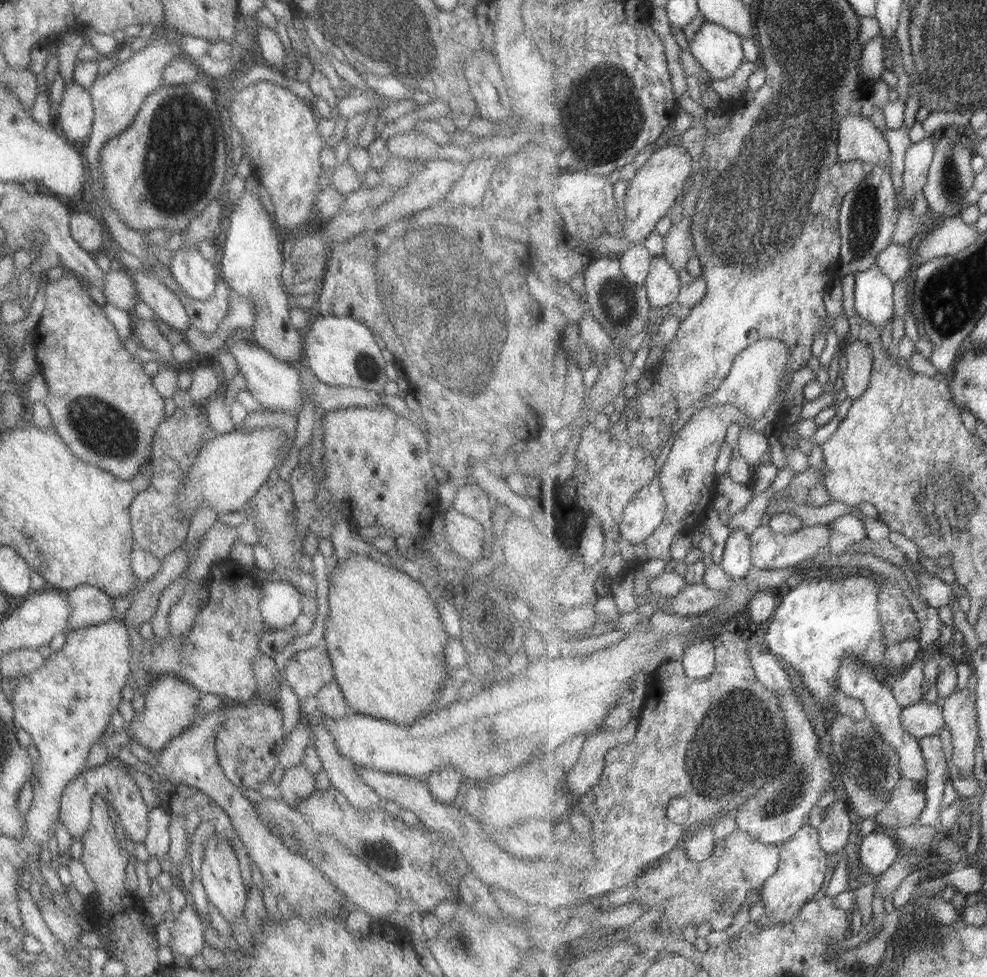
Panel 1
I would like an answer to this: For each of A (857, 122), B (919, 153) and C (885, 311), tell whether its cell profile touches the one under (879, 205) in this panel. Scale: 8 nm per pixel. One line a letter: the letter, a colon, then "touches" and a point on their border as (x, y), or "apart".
A: touches (881, 165)
B: touches (897, 203)
C: touches (865, 270)

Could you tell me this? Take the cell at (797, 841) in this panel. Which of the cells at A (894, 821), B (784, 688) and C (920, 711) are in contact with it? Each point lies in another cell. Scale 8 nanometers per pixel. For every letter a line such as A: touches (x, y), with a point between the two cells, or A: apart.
A: apart
B: touches (793, 835)
C: apart

